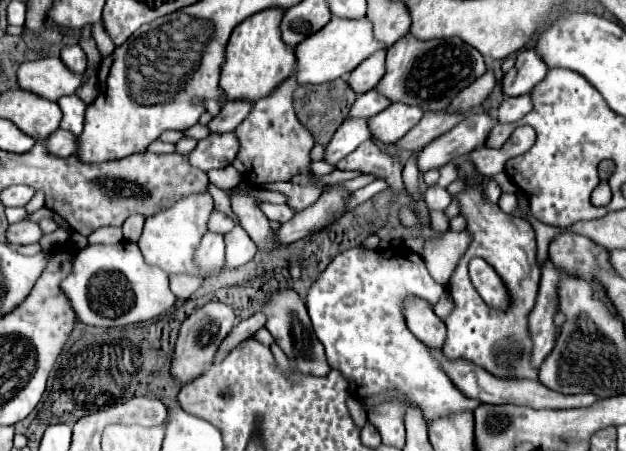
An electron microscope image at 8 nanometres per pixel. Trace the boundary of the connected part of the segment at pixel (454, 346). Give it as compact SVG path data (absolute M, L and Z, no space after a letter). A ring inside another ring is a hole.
M461 159L457 163L457 169L461 171L467 187L461 193L453 195L453 199L459 203L459 215L467 219L467 233L471 235L471 243L447 283L447 293L451 295L455 307L445 317L447 343L443 347L443 355L447 359L465 359L499 379L537 379L539 371L531 367L529 359L533 351L533 341L527 323L529 313L535 307L539 289L537 283L541 277L541 271L537 267L535 232L525 219L505 215L495 203L489 203L485 199L483 179L471 161ZM477 219L481 221L477 223ZM471 257L485 259L497 271L497 275L501 275L501 281L505 281L505 287L509 289L507 309L489 307L477 295L467 275L467 263Z

